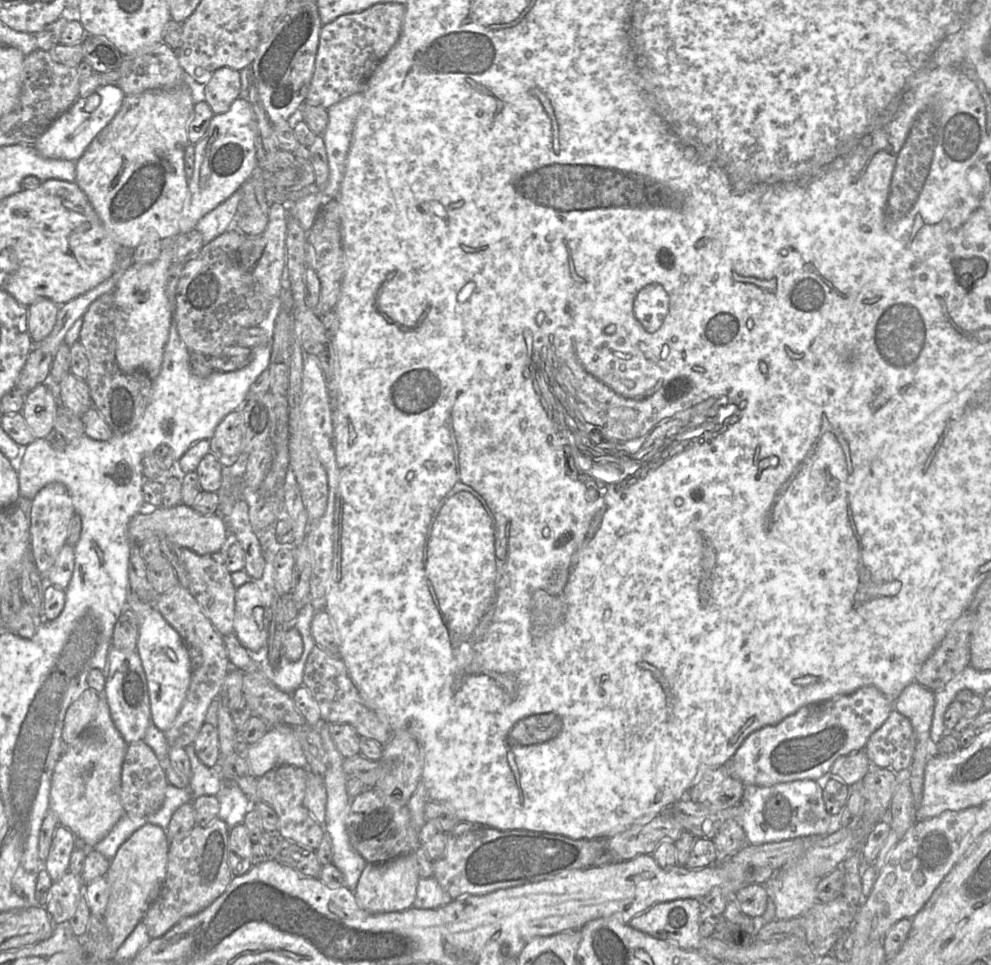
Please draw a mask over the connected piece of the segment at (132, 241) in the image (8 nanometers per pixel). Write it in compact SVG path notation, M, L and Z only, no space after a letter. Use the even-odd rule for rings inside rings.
M188 86L172 90L149 89L137 95L125 95L120 110L75 162L75 183L86 194L106 230L121 248L135 249L149 230L155 230L161 239L178 234L188 194L184 155L189 144L188 124L193 117L195 103Z

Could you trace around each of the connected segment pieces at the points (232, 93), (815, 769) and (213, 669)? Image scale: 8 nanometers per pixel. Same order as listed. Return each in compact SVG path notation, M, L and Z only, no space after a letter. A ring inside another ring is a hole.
M228 67L217 69L208 83L200 88L199 100L206 101L213 114L221 114L229 110L234 100L239 97L241 88L240 73Z
M864 686L849 693L807 704L778 724L765 726L749 734L727 761L726 766L730 774L744 786L772 786L806 779L823 781L837 758L864 749L870 736L893 710L894 701L874 686Z
M178 584L159 595L156 608L163 618L179 633L183 639L190 659L190 684L183 704L172 724L164 732L170 747L184 748L192 745L211 702L220 695L224 680L232 667L221 636L211 621L205 616L200 605L188 589Z

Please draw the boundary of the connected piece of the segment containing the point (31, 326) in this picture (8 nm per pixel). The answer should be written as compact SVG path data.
M47 298L39 299L28 307L28 330L34 344L51 333L58 311L59 305Z

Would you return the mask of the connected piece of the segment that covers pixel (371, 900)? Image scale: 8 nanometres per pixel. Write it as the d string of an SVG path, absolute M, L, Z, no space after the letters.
M409 855L386 863L367 863L354 890L356 902L363 910L374 914L406 910L414 903L419 878L416 862Z

